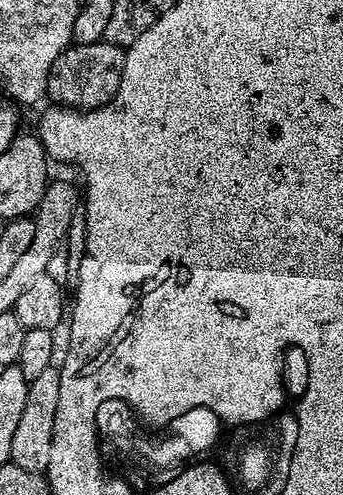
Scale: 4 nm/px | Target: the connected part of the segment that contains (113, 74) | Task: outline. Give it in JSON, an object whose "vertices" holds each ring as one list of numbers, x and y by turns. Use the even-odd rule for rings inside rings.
{"vertices":[[104,38,90,44,74,42,55,58,55,62,51,62,45,96,53,99,50,101,57,106,78,110,101,108,119,90,124,65,125,49,108,44]]}

